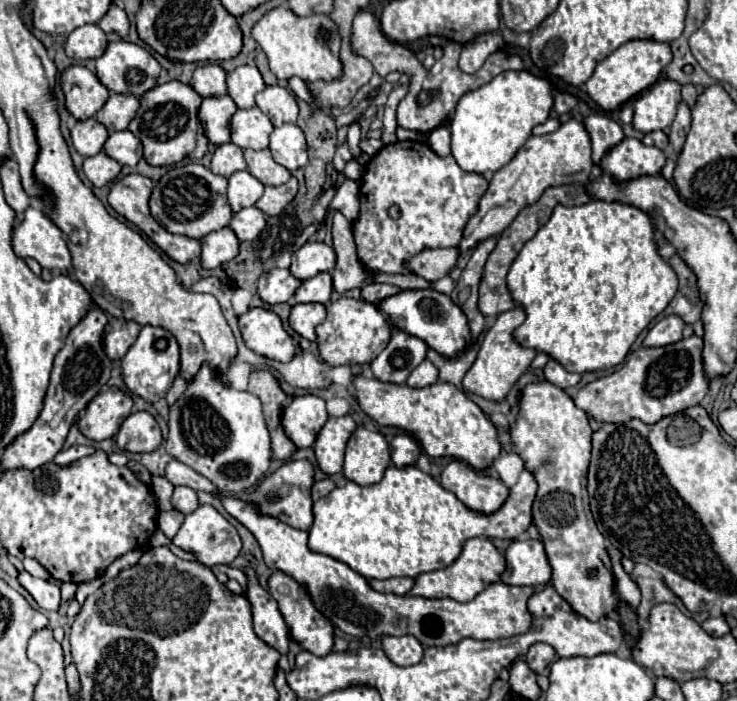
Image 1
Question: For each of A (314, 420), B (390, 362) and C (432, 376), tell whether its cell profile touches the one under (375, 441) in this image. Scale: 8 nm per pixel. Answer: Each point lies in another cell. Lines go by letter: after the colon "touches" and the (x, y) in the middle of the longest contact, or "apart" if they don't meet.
A: apart
B: apart
C: apart

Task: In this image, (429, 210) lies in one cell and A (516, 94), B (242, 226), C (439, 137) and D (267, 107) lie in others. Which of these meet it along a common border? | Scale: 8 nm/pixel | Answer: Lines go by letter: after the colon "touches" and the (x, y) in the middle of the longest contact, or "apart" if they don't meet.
A: touches (467, 170)
B: apart
C: touches (435, 152)
D: apart

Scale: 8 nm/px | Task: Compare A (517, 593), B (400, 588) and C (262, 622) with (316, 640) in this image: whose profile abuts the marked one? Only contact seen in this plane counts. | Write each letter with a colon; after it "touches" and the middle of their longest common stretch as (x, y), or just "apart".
A: touches (309, 593)
B: apart
C: touches (279, 611)

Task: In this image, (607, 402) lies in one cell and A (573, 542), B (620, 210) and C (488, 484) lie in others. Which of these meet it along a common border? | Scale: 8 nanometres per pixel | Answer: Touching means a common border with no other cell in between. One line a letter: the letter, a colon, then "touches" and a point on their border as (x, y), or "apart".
A: touches (578, 406)
B: touches (621, 362)
C: apart

